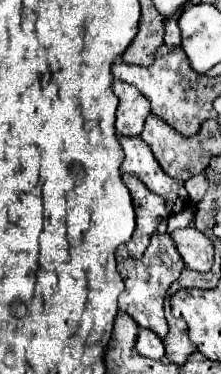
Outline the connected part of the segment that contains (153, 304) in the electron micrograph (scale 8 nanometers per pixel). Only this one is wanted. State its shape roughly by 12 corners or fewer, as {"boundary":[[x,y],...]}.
{"boundary":[[168,233],[118,261],[120,311],[160,339],[164,299],[184,261]]}

